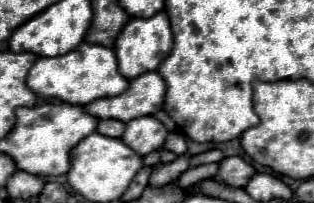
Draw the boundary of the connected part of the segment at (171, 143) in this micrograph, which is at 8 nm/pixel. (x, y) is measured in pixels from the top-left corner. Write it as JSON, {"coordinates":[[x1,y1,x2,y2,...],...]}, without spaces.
{"coordinates":[[169,133,164,143,166,150,174,152,176,155,181,156,187,151,187,143,185,137,177,133]]}

